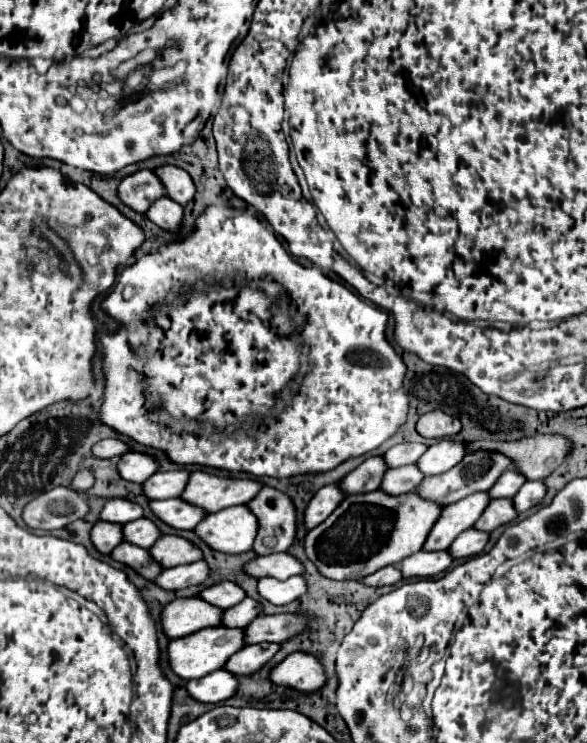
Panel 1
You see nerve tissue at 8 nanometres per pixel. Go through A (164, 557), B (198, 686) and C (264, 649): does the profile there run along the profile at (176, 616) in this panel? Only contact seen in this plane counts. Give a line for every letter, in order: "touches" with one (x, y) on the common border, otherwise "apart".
A: apart
B: apart
C: apart

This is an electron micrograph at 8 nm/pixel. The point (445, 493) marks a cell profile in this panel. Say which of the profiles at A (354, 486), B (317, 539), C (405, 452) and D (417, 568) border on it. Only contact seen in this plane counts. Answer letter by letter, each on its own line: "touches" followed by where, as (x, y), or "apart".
A: apart
B: touches (428, 499)
C: apart
D: apart

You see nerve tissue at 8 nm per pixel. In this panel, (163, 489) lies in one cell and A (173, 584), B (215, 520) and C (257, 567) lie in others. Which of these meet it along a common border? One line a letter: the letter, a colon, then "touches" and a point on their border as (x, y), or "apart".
A: apart
B: apart
C: apart

